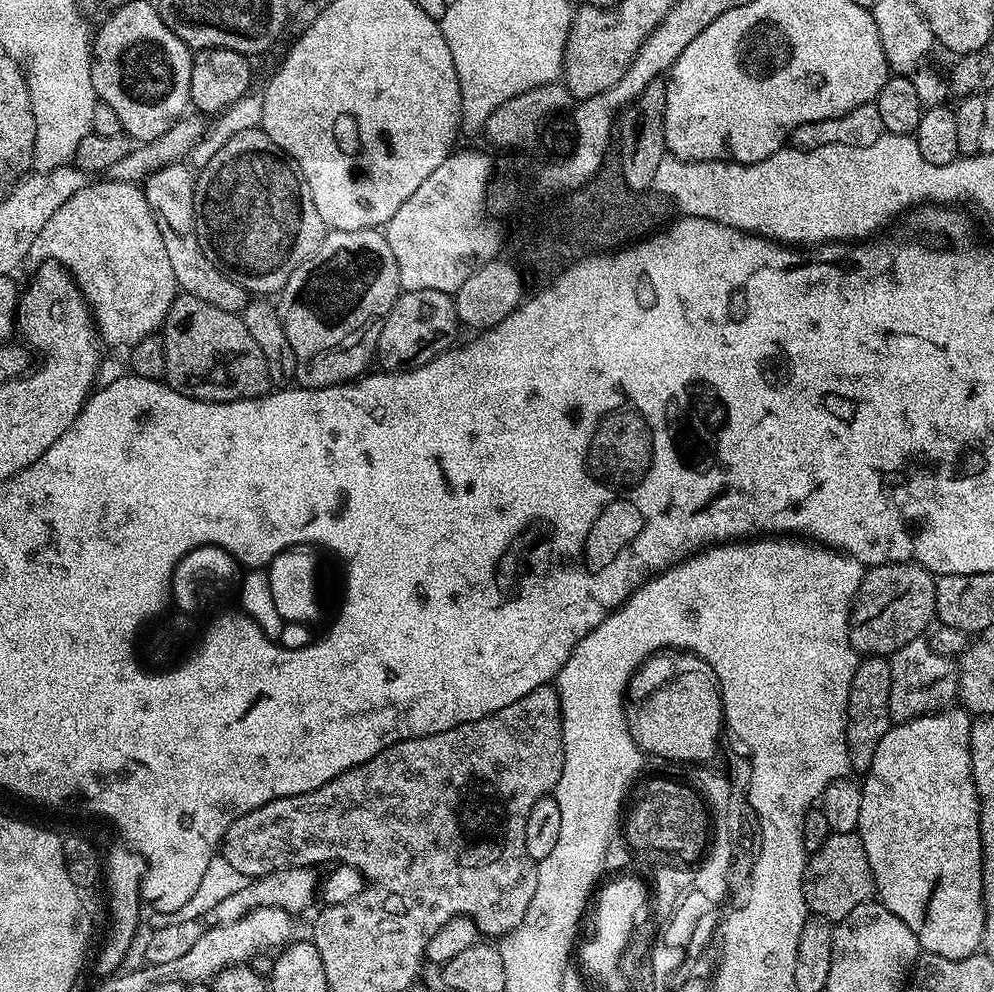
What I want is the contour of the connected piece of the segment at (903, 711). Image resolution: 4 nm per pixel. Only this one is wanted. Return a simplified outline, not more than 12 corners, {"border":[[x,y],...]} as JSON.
{"border":[[927,639],[890,659],[893,721],[938,712],[960,691],[957,661]]}

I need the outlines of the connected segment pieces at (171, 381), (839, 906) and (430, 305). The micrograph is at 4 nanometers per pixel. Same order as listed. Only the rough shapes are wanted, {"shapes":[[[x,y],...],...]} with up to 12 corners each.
{"shapes":[[[177,295],[164,380],[195,400],[273,387],[237,313]],[[856,832],[807,857],[802,900],[839,922],[873,896]],[[401,291],[375,359],[409,372],[457,343],[456,301]]]}

